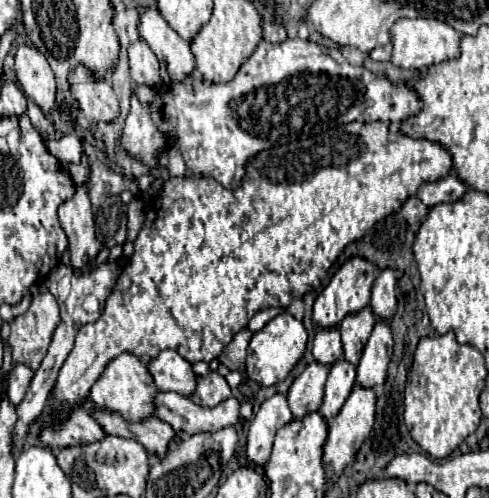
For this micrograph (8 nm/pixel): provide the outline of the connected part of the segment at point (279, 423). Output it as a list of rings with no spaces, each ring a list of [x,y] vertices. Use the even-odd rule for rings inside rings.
[[[274,394],[272,398],[262,402],[256,418],[250,424],[248,446],[246,446],[248,464],[254,466],[258,474],[262,472],[264,464],[270,458],[276,432],[288,422],[292,422],[292,414],[284,394]]]

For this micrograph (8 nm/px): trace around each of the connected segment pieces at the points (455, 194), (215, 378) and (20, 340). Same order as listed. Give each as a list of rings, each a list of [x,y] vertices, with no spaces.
[[[448,174],[436,182],[426,182],[418,188],[418,198],[426,206],[436,206],[442,202],[452,202],[458,200],[466,192],[466,184],[460,182],[454,174]]]
[[[208,372],[206,376],[196,378],[196,390],[188,398],[202,408],[216,408],[230,396],[232,392],[228,382],[218,372]]]
[[[50,292],[34,296],[26,314],[14,318],[8,344],[12,346],[12,362],[26,364],[36,370],[52,342],[52,334],[60,324],[60,310]]]

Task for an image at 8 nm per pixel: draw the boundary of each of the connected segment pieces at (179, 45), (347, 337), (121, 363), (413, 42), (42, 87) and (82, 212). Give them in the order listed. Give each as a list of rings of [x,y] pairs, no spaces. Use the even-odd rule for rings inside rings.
[[[142,8],[138,30],[156,58],[168,66],[168,74],[172,80],[184,80],[184,76],[192,74],[194,56],[190,52],[190,42],[182,40],[158,10]]]
[[[366,306],[358,314],[350,314],[342,320],[340,334],[342,334],[346,362],[358,366],[360,356],[364,352],[364,344],[368,342],[368,336],[372,334],[374,324],[376,324],[376,316],[372,314],[370,306]]]
[[[122,352],[116,358],[112,358],[102,376],[96,380],[96,384],[90,390],[90,398],[96,408],[106,408],[118,412],[124,420],[144,420],[152,416],[152,400],[156,396],[156,386],[152,382],[152,376],[134,354]]]
[[[400,18],[390,28],[390,36],[392,36],[392,46],[394,46],[390,62],[398,68],[418,70],[418,68],[442,64],[446,60],[454,60],[454,58],[460,56],[458,46],[460,46],[462,34],[456,32],[446,22],[440,22],[440,20],[434,20],[434,18],[412,18],[412,20]]]
[[[24,42],[18,46],[14,60],[16,60],[14,72],[18,84],[22,86],[24,94],[42,108],[44,116],[50,116],[50,112],[62,112],[68,114],[68,120],[72,124],[76,124],[80,112],[58,102],[56,78],[48,66],[46,56],[36,46]]]
[[[86,184],[76,186],[76,194],[72,196],[72,200],[60,206],[58,218],[70,240],[70,268],[84,270],[90,258],[94,258],[102,248],[94,234],[94,214],[90,208]]]

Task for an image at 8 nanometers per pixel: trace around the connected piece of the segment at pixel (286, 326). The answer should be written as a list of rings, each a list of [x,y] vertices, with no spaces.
[[[284,312],[270,320],[260,332],[256,332],[248,346],[248,360],[246,360],[246,372],[248,378],[262,386],[274,386],[282,382],[290,370],[296,366],[296,362],[304,356],[306,350],[306,330],[300,320],[296,320],[292,314]]]

